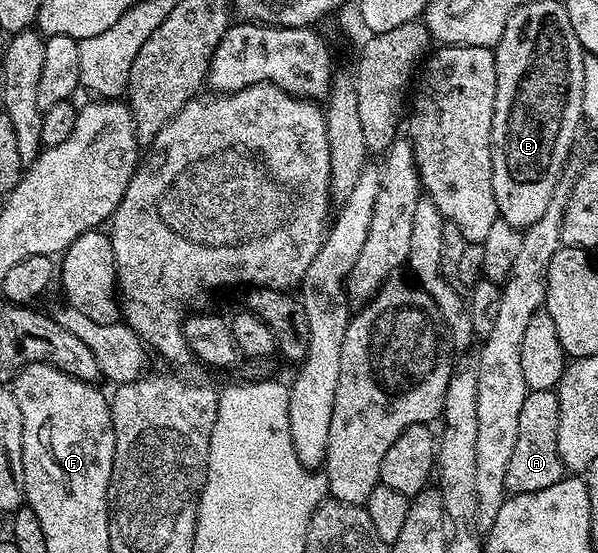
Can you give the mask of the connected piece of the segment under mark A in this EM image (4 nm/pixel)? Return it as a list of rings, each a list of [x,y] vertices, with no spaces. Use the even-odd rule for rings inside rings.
[[[554,390],[526,392],[523,407],[519,410],[519,435],[515,439],[515,451],[511,451],[511,463],[507,463],[505,488],[510,494],[543,491],[551,483],[559,483],[566,476],[561,462],[557,436],[559,435],[559,399]]]

